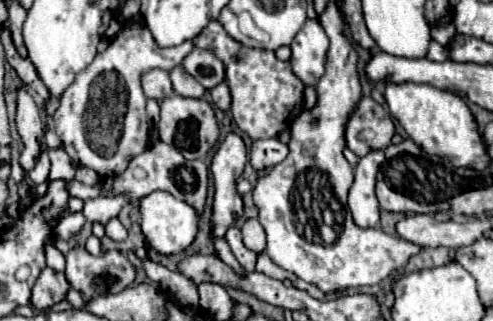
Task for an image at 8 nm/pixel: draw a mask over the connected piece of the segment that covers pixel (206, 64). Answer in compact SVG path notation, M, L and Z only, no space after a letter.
M194 48L186 58L184 58L184 68L188 74L192 74L206 90L212 90L214 86L224 82L226 68L220 58L212 50L202 50Z

